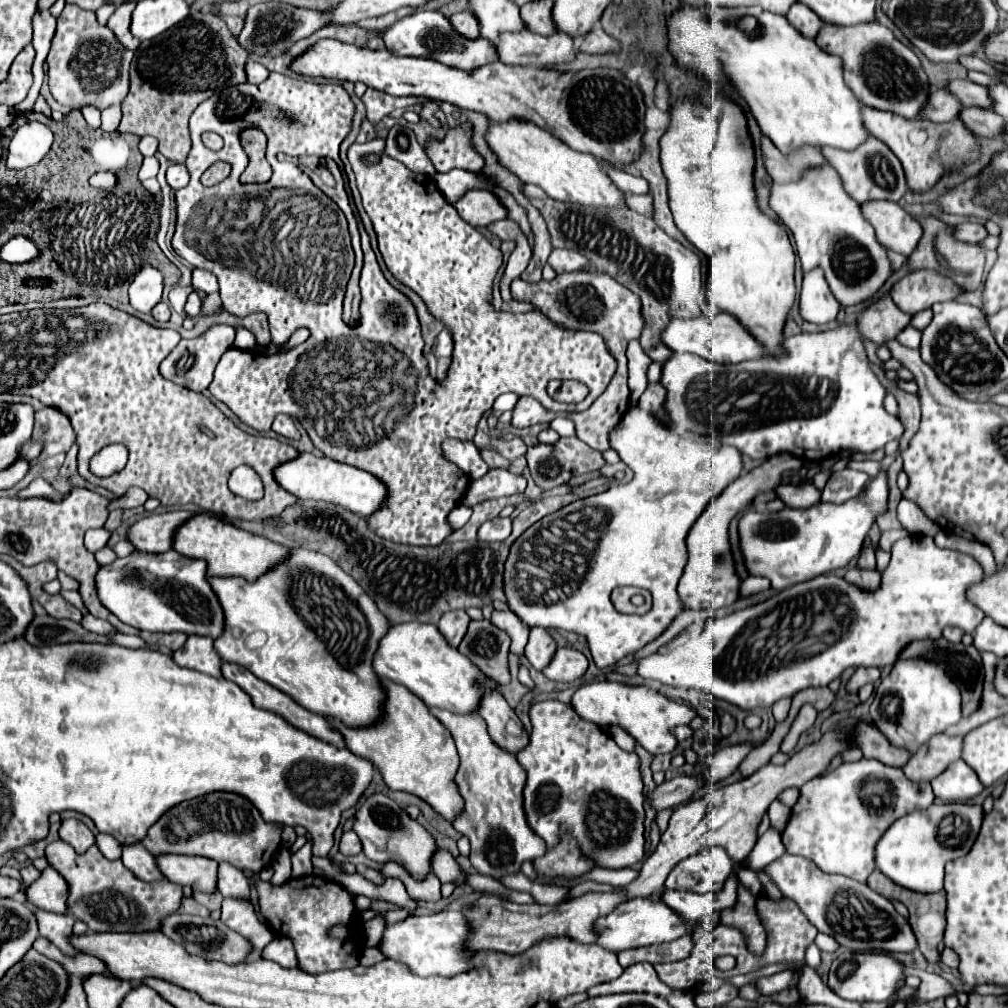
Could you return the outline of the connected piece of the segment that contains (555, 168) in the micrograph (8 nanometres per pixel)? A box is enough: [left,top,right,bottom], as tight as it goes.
[487,121,625,209]

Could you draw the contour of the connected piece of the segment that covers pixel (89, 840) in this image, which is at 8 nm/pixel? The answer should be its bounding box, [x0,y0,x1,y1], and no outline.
[59,819,95,853]

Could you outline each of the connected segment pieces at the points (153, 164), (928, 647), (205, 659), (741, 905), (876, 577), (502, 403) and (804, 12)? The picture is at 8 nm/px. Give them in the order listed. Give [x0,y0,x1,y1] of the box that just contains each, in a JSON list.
[[139,157,159,179],[899,637,985,717],[173,635,221,677],[721,883,765,953],[845,569,881,591],[493,393,519,413],[787,3,823,39]]

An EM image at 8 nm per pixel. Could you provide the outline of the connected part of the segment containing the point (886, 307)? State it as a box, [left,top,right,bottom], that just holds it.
[857,299,911,345]

